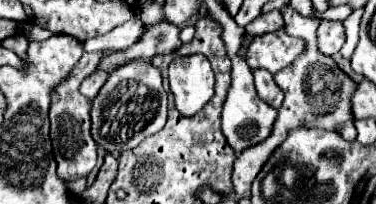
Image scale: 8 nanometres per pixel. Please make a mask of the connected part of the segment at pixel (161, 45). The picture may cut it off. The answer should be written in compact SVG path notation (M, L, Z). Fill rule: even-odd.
M159 22L159 24L147 26L147 32L133 46L129 46L127 50L101 60L99 68L111 72L111 70L123 66L127 60L133 60L133 58L151 60L153 56L169 54L179 46L181 46L179 28L175 24L169 24L169 22Z

